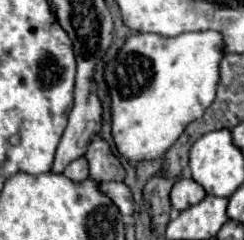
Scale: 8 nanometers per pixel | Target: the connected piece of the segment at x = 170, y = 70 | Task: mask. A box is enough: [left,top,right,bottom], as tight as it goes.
[103,31,223,163]

